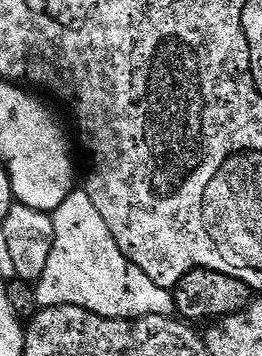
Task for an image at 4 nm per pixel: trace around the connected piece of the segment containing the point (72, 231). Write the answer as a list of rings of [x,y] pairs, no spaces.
[[[75,189],[68,197],[67,201],[63,201],[63,205],[59,205],[59,209],[52,212],[54,221],[54,249],[51,253],[47,267],[43,270],[42,277],[35,283],[37,293],[37,306],[58,307],[59,305],[75,305],[79,309],[87,309],[91,313],[99,313],[99,317],[107,317],[108,319],[142,319],[148,315],[168,315],[172,316],[177,309],[177,301],[174,292],[167,287],[155,285],[155,281],[151,281],[151,277],[147,277],[147,273],[143,273],[143,269],[139,269],[139,265],[135,265],[130,259],[121,252],[121,246],[115,241],[115,237],[111,233],[111,229],[107,229],[107,221],[103,221],[103,213],[99,213],[99,209],[95,209],[95,201],[91,201],[91,197],[83,189]]]

